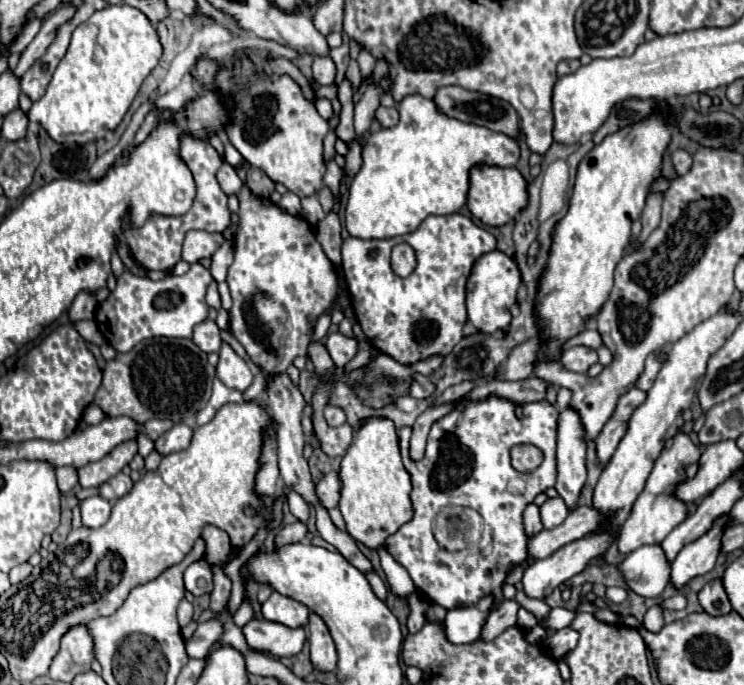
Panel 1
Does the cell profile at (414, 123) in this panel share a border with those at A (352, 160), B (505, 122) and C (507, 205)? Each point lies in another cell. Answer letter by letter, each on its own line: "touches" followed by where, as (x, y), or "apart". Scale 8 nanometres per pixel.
A: touches (361, 162)
B: touches (472, 122)
C: touches (486, 165)

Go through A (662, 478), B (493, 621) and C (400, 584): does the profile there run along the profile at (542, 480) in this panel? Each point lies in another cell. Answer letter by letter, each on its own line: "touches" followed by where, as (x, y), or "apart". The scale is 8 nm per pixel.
A: apart
B: touches (500, 605)
C: touches (402, 567)

